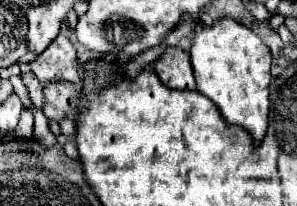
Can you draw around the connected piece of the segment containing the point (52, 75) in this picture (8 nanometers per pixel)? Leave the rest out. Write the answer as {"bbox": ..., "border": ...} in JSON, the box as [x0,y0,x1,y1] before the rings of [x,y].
{"bbox":[31,34,81,86],"border":[[[59,34],[49,44],[49,48],[31,62],[31,70],[39,78],[41,86],[47,86],[51,82],[81,82],[77,50],[63,34]]]}

